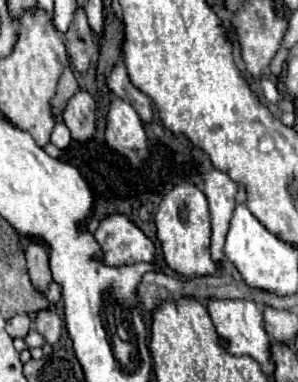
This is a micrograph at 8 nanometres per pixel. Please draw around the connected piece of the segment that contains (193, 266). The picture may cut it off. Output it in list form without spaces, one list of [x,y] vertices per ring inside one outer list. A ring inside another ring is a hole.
[[[182,181],[162,197],[156,213],[156,227],[164,259],[174,271],[188,277],[214,275],[218,271],[218,263],[210,259],[210,211],[206,195],[194,183]]]

